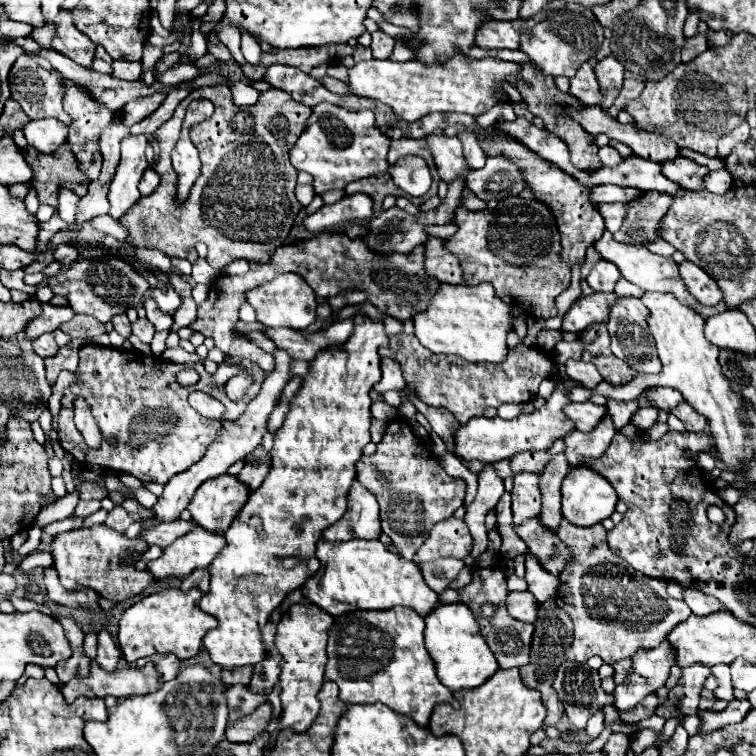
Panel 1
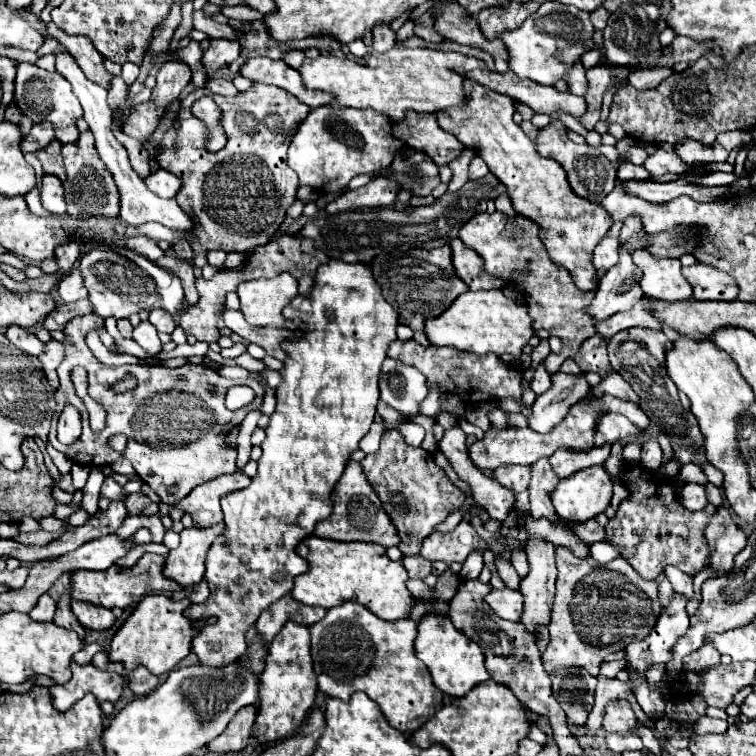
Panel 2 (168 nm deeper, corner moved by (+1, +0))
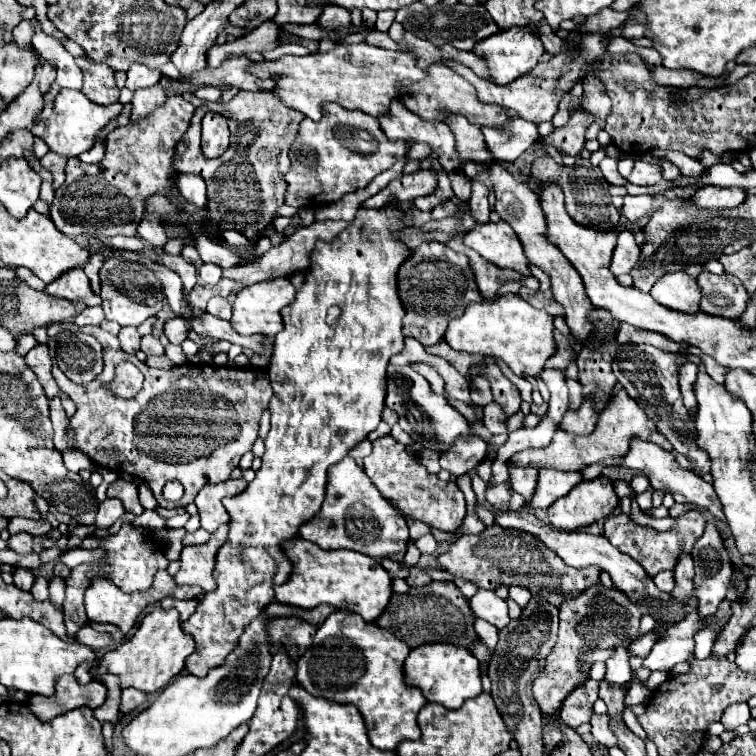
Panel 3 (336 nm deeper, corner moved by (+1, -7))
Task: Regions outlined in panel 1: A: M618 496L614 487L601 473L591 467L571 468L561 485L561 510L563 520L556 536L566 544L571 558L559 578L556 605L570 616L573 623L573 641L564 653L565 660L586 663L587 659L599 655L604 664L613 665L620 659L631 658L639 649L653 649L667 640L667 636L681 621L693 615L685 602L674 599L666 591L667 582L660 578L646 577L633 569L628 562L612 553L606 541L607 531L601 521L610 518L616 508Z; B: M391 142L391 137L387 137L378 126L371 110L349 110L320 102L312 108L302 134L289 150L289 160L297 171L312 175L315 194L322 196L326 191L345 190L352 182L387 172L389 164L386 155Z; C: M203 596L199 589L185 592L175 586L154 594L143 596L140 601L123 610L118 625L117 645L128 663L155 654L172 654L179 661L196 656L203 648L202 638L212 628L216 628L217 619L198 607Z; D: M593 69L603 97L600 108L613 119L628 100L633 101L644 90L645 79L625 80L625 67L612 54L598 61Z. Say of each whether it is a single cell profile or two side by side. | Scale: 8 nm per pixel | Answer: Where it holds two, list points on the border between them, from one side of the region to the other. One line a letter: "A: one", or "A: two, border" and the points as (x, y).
A: two, border (563, 520), (581, 526), (588, 526), (596, 522), (600, 523)
B: one
C: one
D: two, border (624, 79), (617, 97), (607, 110)

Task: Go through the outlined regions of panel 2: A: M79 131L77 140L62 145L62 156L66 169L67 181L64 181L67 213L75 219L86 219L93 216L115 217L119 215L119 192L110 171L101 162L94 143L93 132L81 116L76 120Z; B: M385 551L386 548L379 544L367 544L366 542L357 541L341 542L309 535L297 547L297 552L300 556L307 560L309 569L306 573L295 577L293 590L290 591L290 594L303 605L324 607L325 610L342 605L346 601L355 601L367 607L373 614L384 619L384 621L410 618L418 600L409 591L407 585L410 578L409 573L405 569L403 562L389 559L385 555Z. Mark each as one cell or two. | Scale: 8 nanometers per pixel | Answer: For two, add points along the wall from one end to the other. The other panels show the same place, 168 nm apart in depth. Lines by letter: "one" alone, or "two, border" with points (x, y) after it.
A: one
B: one

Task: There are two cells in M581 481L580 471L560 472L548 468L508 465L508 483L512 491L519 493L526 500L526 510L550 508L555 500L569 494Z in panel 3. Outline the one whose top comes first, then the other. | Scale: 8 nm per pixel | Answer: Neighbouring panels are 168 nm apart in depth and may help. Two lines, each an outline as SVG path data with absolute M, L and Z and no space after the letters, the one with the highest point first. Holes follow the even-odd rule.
M508 465L508 483L512 491L520 494L525 500L531 500L537 487L538 469Z
M548 468L538 469L537 487L531 500L526 500L524 508L550 508L551 504L569 494L582 481L580 471L560 472Z

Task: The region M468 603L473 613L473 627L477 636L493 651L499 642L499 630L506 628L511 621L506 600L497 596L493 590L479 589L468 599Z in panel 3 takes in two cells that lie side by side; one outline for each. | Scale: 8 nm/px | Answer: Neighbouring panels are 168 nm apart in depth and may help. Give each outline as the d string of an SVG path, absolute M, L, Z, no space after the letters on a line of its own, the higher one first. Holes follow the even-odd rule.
M479 589L468 599L468 603L475 616L487 620L495 628L502 630L510 624L507 602L497 596L495 591Z
M473 613L474 623L473 627L480 641L490 650L493 651L497 642L499 642L499 629L495 628L493 624L489 624L487 620L483 620Z

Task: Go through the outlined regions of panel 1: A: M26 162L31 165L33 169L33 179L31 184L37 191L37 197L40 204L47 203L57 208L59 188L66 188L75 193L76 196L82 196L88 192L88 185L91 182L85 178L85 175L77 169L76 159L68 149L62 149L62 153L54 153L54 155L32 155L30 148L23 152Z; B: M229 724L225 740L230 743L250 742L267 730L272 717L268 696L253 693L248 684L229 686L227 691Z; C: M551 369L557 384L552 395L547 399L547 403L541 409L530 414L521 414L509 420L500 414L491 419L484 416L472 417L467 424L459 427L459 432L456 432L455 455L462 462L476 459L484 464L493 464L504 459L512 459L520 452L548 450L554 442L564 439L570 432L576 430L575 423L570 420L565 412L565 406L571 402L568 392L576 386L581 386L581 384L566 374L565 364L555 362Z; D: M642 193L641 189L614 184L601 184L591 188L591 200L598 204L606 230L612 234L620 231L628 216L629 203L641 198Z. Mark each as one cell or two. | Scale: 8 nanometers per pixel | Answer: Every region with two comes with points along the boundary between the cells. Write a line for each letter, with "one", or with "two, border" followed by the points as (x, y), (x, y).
A: one
B: two, border (267, 702), (264, 701), (251, 712), (229, 723)
C: one
D: two, border (598, 204), (613, 201), (628, 204)

